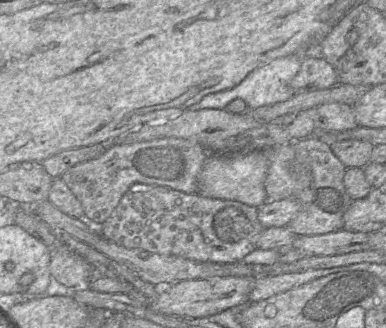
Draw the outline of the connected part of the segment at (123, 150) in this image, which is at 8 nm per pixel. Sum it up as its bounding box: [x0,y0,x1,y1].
[60,138,209,227]

